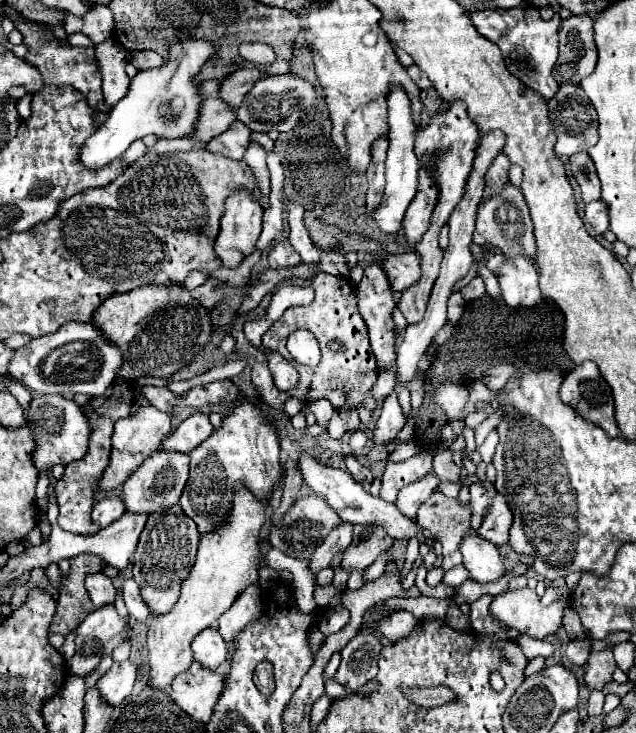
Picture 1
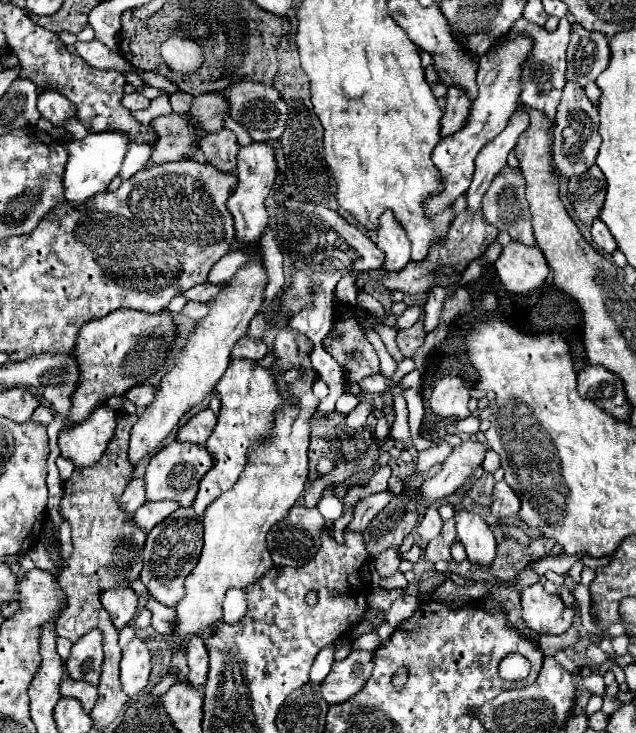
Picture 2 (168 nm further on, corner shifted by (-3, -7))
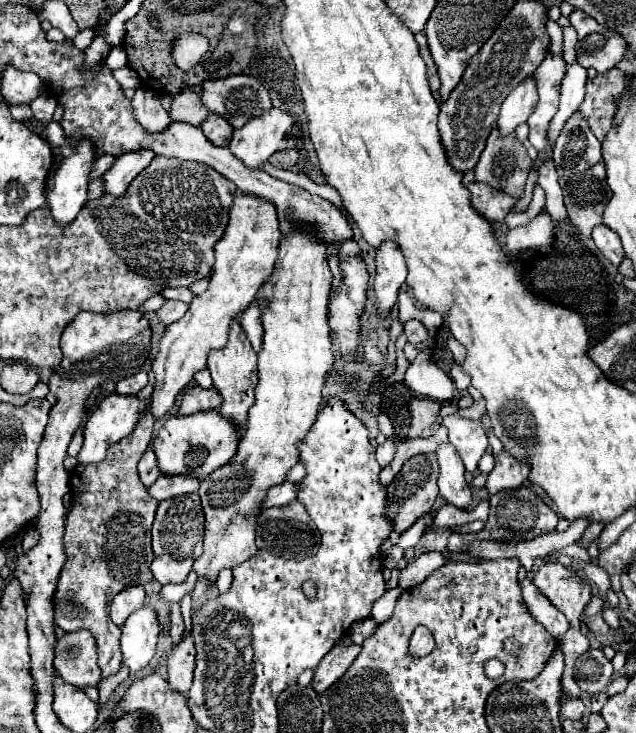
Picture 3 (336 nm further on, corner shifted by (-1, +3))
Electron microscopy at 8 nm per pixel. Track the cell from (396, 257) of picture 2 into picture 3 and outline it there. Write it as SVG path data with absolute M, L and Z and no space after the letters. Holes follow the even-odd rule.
M386 241L376 253L376 277L374 277L374 295L376 295L376 313L380 319L386 319L392 307L398 301L398 291L406 281L408 267L396 247L396 243Z

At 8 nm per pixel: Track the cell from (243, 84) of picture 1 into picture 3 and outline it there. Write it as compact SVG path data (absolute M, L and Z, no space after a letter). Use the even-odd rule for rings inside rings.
M182 91L172 97L172 107L170 107L172 121L184 121L184 123L200 127L206 115L208 111L200 103L200 97L196 91Z

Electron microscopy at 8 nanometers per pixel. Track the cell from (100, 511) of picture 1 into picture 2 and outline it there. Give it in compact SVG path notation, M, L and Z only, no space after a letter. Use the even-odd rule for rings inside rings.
M134 477L128 487L124 489L122 497L120 497L120 507L122 511L126 511L128 515L132 515L138 507L142 507L146 503L144 499L144 479L142 477Z

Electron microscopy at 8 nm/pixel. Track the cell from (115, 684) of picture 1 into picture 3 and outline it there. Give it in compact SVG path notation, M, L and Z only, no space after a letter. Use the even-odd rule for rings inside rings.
M140 607L134 611L124 627L122 627L122 655L124 655L124 665L128 665L130 675L136 675L140 669L144 669L156 649L160 633L160 623L158 623L158 613L154 607Z

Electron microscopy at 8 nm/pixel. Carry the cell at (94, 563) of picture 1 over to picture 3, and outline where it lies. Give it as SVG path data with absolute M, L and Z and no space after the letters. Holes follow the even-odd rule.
M144 413L132 435L108 447L106 459L100 463L78 465L70 473L72 507L66 517L64 551L66 563L60 571L52 597L54 623L65 632L88 629L96 639L98 665L102 677L116 673L122 663L120 627L110 619L112 597L126 587L152 581L150 563L154 559L150 545L150 529L158 501L150 497L148 487L138 479L138 461L152 441L154 419Z

